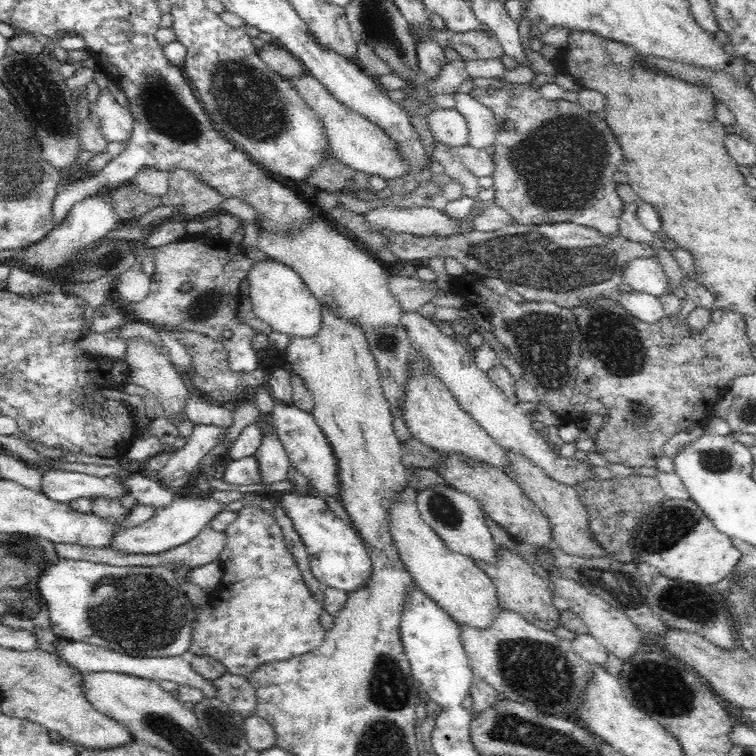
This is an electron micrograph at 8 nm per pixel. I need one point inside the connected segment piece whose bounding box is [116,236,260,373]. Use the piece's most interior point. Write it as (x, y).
(195, 286)

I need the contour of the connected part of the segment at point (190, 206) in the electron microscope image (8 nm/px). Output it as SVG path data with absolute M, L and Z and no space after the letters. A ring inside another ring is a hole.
M183 168L168 171L168 192L159 198L162 204L173 206L176 213L190 216L219 208L225 200L217 190Z

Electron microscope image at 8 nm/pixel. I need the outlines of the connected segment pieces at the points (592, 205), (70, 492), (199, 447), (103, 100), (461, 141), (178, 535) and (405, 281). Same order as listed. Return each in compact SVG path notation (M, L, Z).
M509 83L504 89L475 86L469 93L490 108L498 123L494 141L493 189L496 205L509 212L513 220L529 224L571 222L588 226L605 236L618 236L624 202L616 194L615 172L623 161L616 137L601 114L590 112L574 102L547 100L529 84Z
M53 468L42 474L42 494L60 503L70 503L74 499L91 502L94 498L120 500L123 495L130 495L117 474L98 477Z
M195 425L186 446L173 450L172 457L155 478L171 491L190 485L204 456L222 441L226 429L224 426Z
M108 89L101 90L94 110L100 118L99 129L108 142L126 142L131 137L134 117L113 98Z
M438 107L426 118L429 122L431 134L437 142L450 147L468 145L468 123L456 109Z
M179 495L172 500L170 506L160 509L150 520L146 520L142 524L136 524L132 528L118 530L112 538L112 544L108 547L114 551L130 552L137 556L160 554L196 538L200 531L209 526L212 518L222 510L224 510L223 504L220 504L216 498L212 498L210 495L208 498Z
M399 274L391 277L388 288L404 312L417 312L423 304L434 300L438 291L444 293L435 283L422 281L415 277L402 277Z

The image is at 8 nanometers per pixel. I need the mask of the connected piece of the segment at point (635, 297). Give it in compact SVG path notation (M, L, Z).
M634 291L623 293L619 303L634 318L648 324L654 324L665 316L661 300L648 293Z

